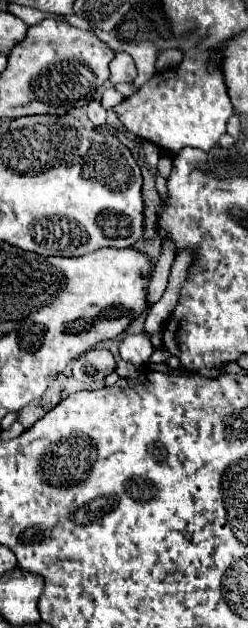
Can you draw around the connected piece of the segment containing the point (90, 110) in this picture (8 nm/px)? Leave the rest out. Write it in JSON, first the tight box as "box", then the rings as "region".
{"box":[87,99,105,125],"region":[[[95,99],[95,101],[89,103],[89,107],[87,107],[87,117],[89,117],[89,121],[91,121],[93,125],[103,125],[103,123],[105,123],[105,109],[103,109],[103,105],[101,105],[99,99]]]}

